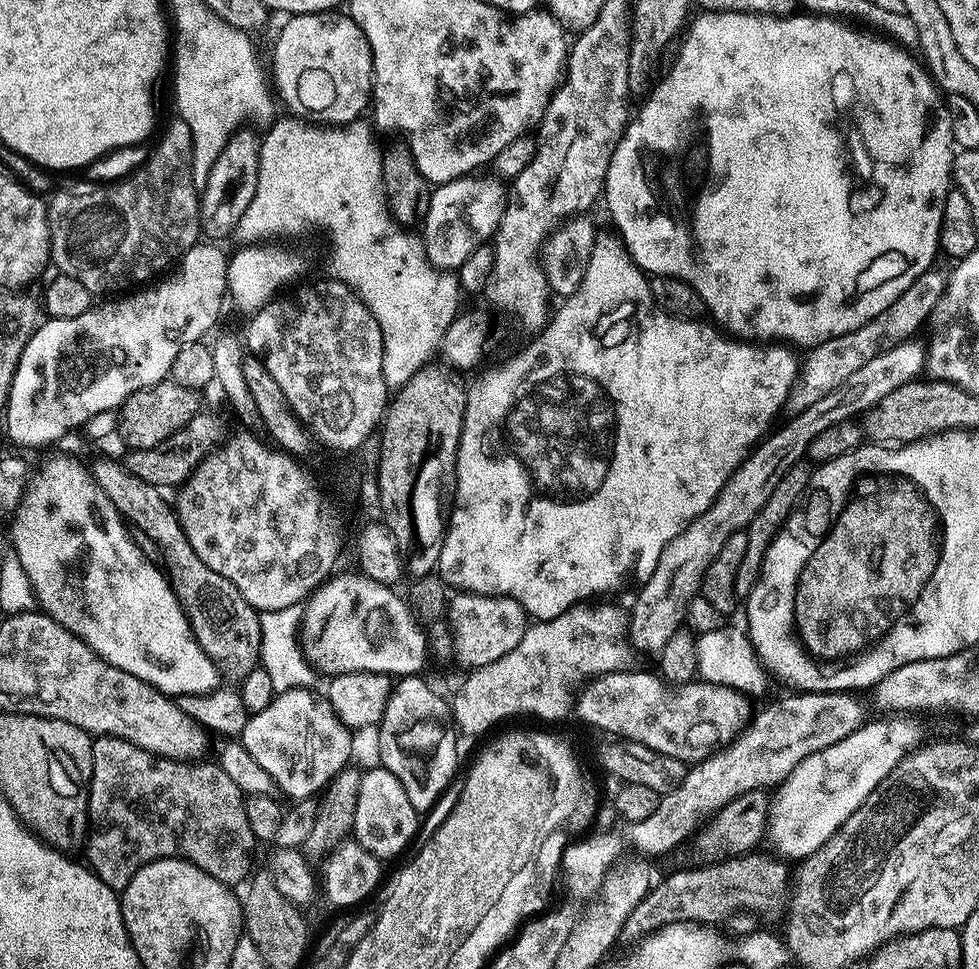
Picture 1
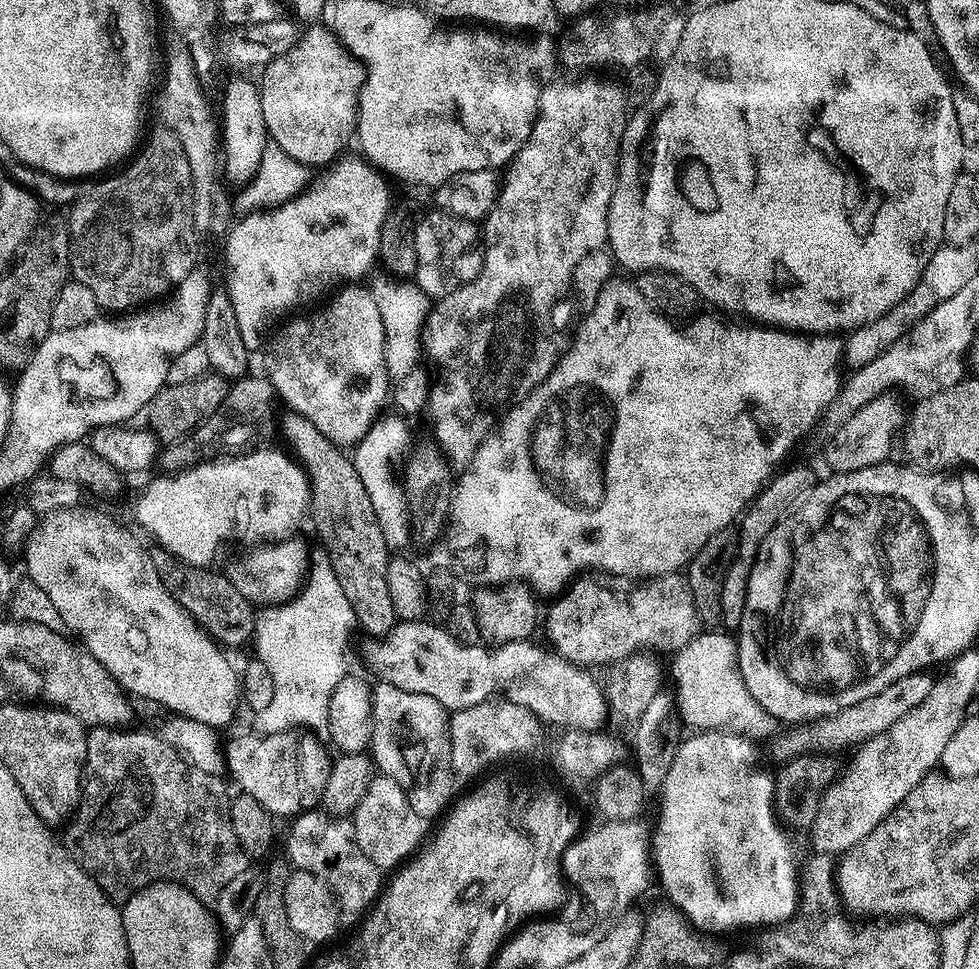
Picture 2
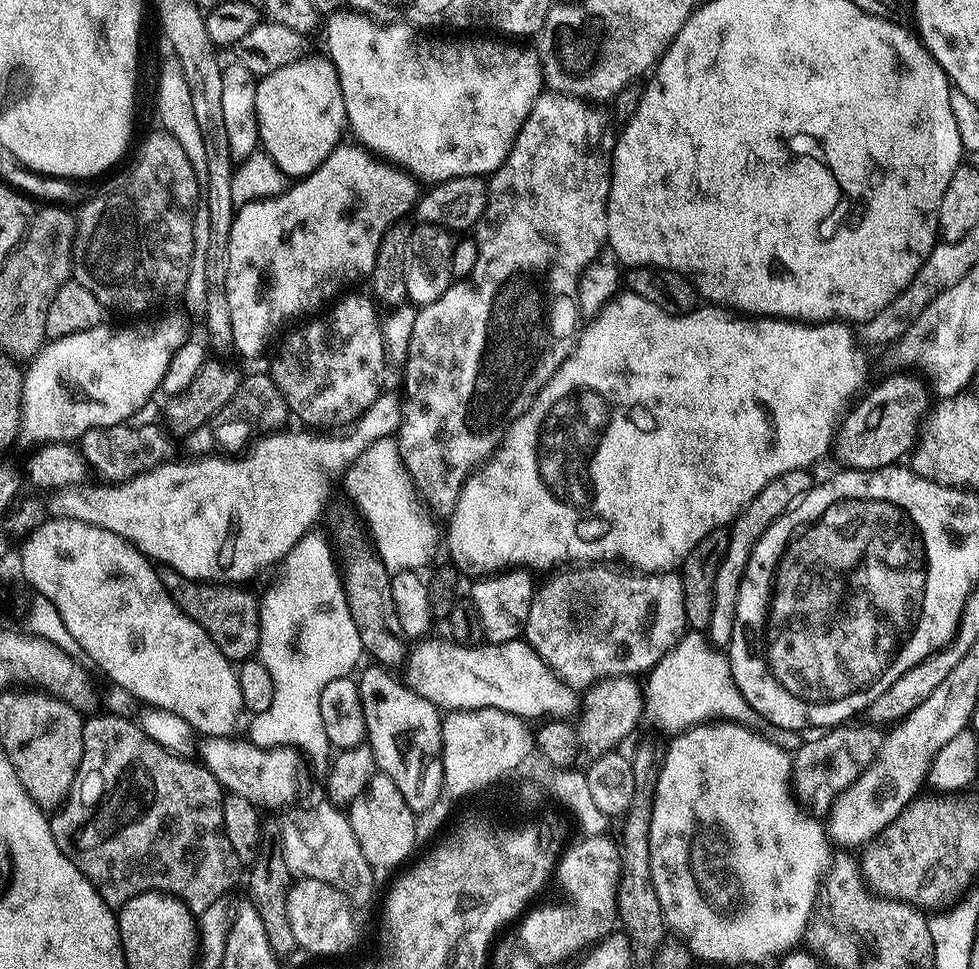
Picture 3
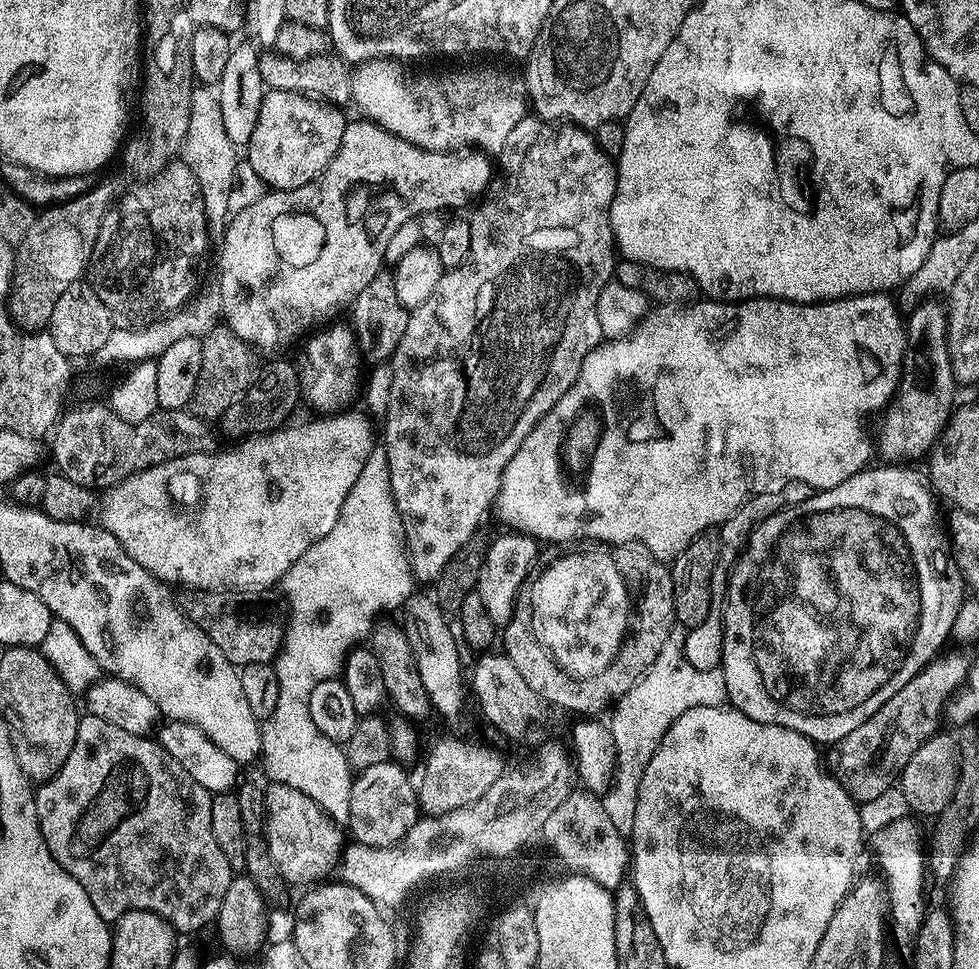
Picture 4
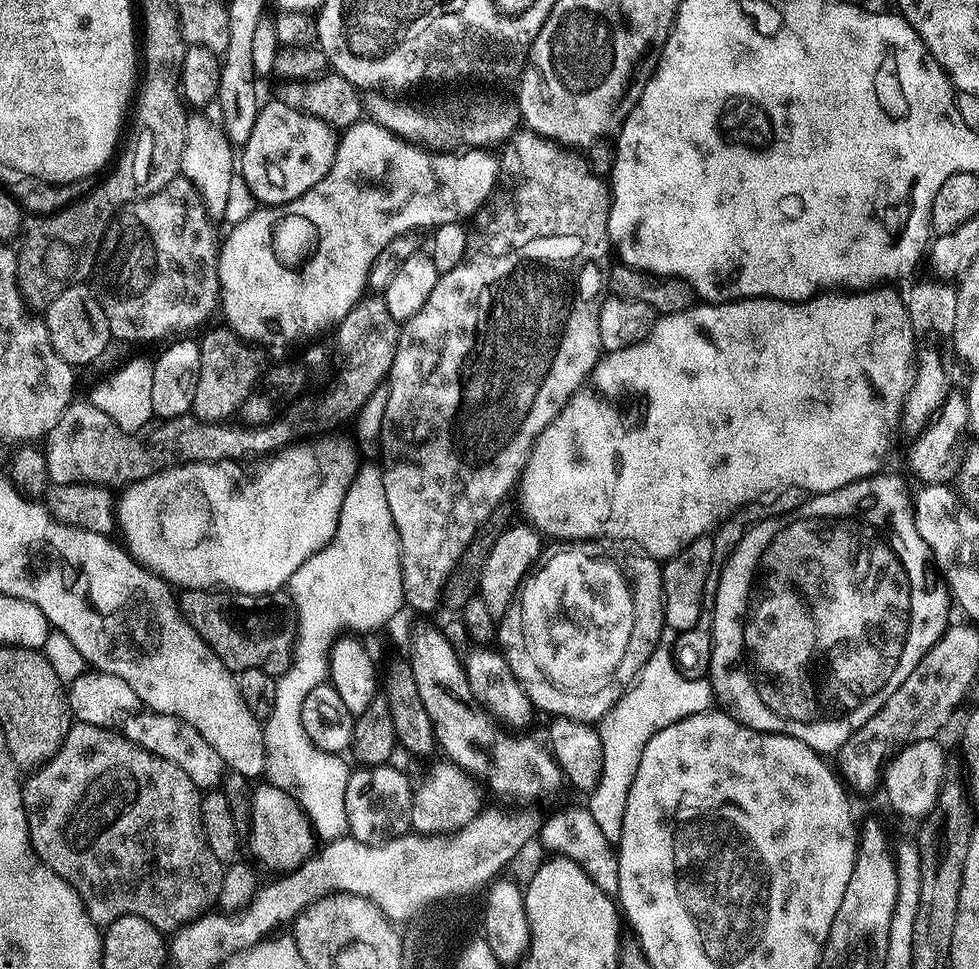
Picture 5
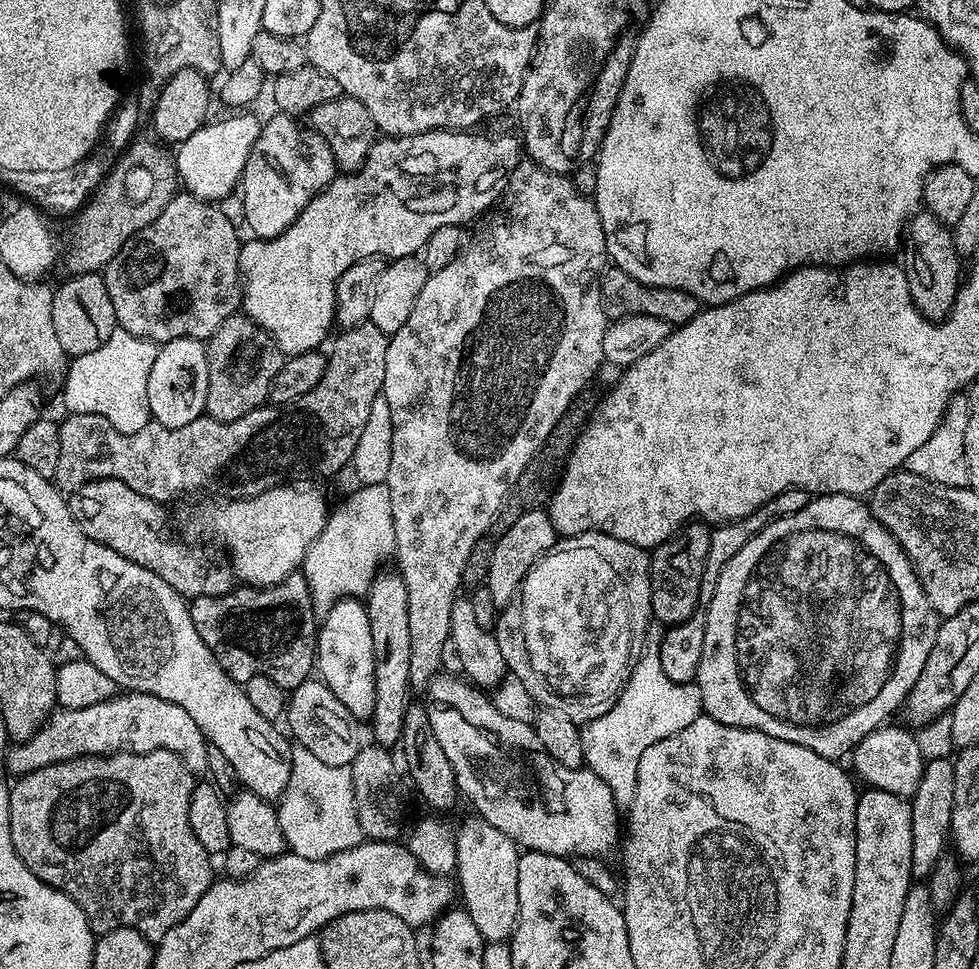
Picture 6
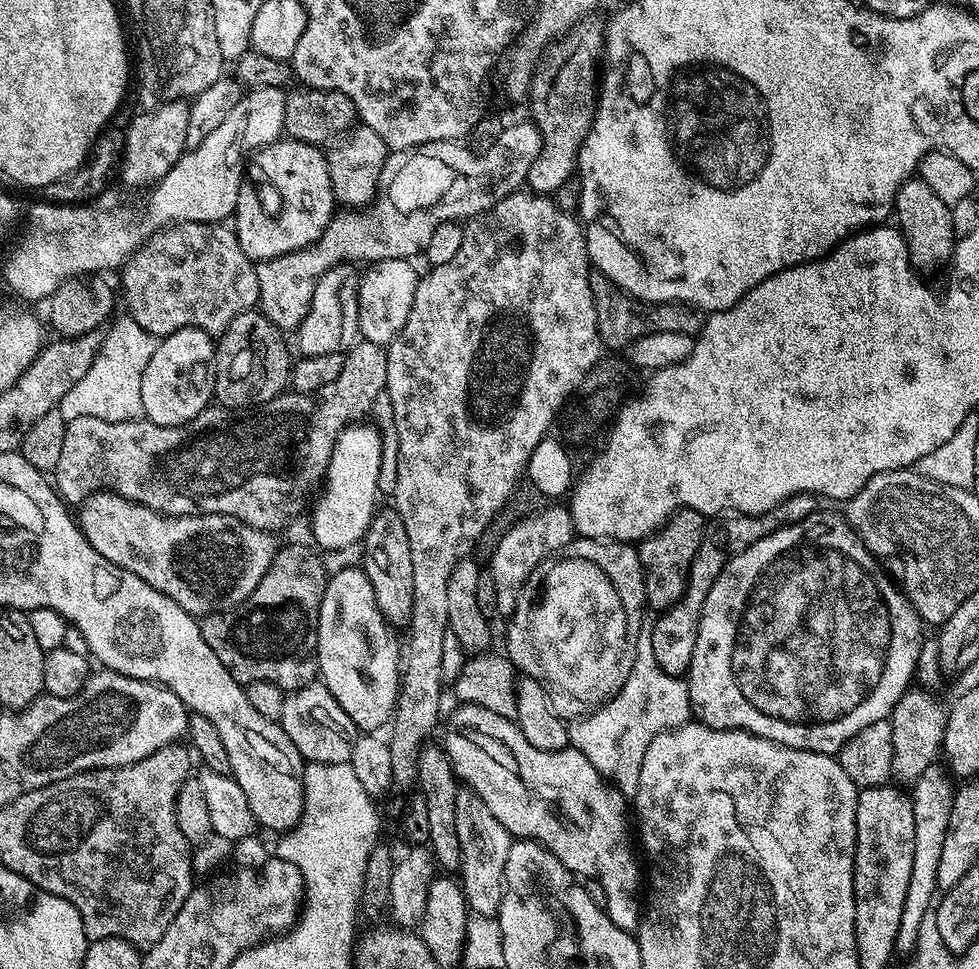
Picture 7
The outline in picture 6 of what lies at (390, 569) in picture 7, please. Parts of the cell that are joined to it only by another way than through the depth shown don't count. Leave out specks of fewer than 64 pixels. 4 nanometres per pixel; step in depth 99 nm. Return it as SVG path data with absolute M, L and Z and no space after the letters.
M399 571L376 573L366 593L374 652L374 692L370 717L371 739L382 748L395 749L400 742L403 718L410 705L410 594Z

